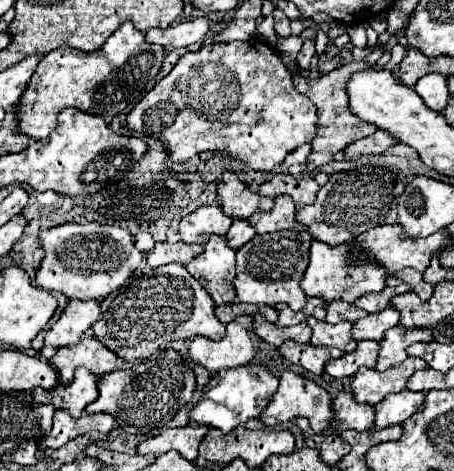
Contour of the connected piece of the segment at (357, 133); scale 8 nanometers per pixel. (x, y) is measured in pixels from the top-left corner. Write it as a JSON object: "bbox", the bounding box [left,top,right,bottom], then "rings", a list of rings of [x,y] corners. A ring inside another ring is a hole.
{"bbox":[293,53,377,171],"rings":[[[317,53],[312,57],[310,66],[309,77],[301,77],[293,71],[293,81],[295,81],[295,87],[299,87],[299,91],[303,95],[307,95],[313,105],[317,107],[317,113],[319,113],[319,129],[317,129],[317,137],[311,141],[313,149],[307,157],[307,171],[313,171],[325,163],[329,163],[339,151],[343,151],[347,145],[351,145],[353,141],[357,139],[363,139],[367,135],[371,135],[377,127],[371,125],[371,123],[365,123],[361,121],[351,109],[349,109],[349,95],[347,95],[347,81],[351,79],[353,73],[357,71],[365,71],[369,67],[367,61],[351,61],[335,71],[329,71],[329,73],[323,73],[319,75],[319,69],[315,59],[318,59]]]}

